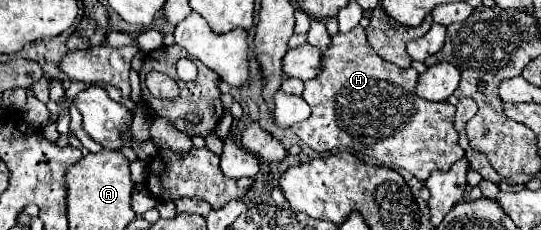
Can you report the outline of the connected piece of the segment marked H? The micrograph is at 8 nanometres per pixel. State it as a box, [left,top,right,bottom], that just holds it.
[292,26,464,182]

